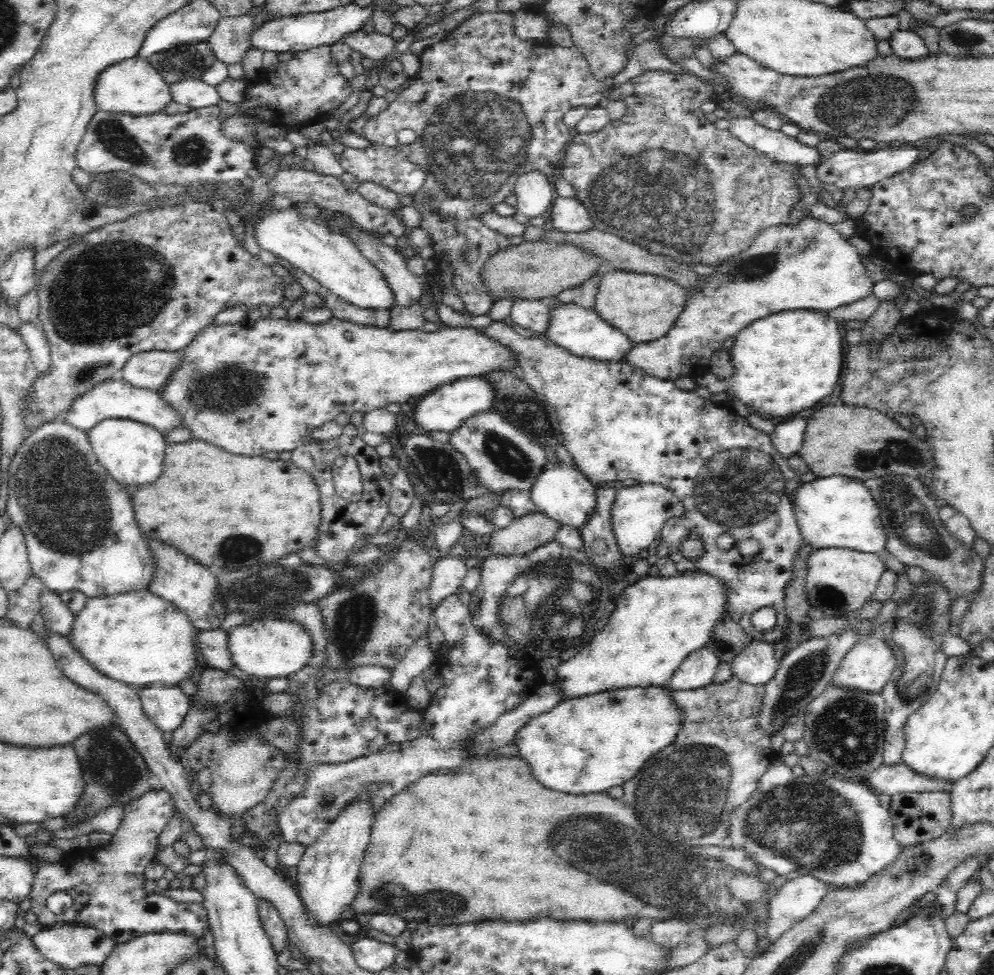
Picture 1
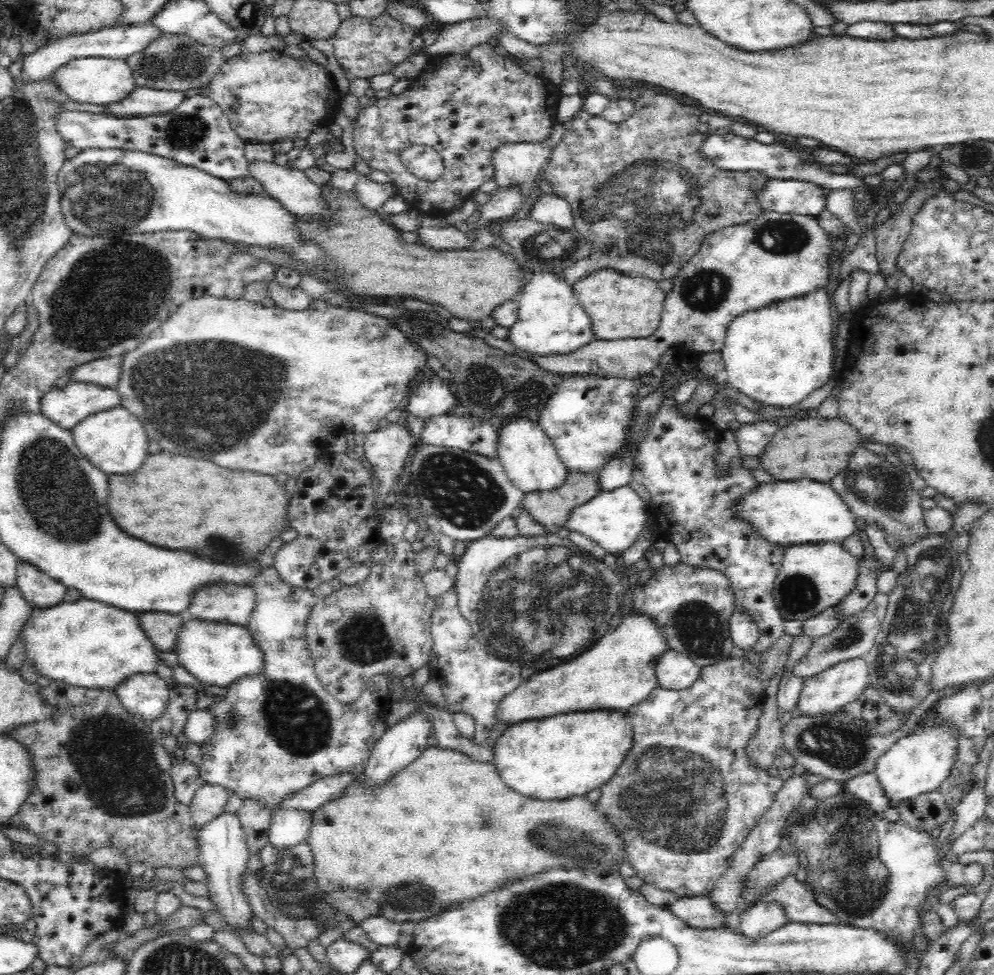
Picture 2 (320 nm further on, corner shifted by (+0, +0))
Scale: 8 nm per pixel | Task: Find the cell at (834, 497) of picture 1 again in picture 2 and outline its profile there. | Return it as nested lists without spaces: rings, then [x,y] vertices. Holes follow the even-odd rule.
[[[801,478],[794,481],[775,480],[763,483],[758,490],[748,494],[739,506],[739,516],[752,522],[771,543],[798,546],[834,542],[842,544],[858,532],[856,517],[844,499],[829,483]]]

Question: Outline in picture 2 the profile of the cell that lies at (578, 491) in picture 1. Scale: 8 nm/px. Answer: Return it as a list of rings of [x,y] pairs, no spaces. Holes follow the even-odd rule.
[[[507,418],[503,422],[497,422],[500,431],[498,458],[512,484],[515,484],[525,495],[547,493],[564,486],[569,476],[568,468],[538,422],[530,422],[527,418]]]

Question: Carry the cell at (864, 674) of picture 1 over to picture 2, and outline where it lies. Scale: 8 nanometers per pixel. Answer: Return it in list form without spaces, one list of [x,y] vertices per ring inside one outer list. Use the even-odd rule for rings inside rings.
[[[851,658],[832,666],[829,670],[821,672],[815,678],[804,681],[798,704],[800,715],[834,714],[841,711],[844,706],[855,702],[862,696],[870,684],[870,671],[866,658]]]

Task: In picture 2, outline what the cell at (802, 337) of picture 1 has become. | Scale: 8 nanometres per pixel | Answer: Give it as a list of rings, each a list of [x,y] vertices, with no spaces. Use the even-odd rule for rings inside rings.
[[[824,289],[816,290],[808,296],[803,296],[800,298],[792,298],[784,302],[776,302],[776,304],[771,304],[762,310],[754,310],[754,312],[744,313],[742,316],[735,318],[735,320],[728,326],[727,336],[725,339],[725,345],[722,347],[721,355],[724,365],[723,378],[726,380],[726,385],[736,390],[746,394],[748,398],[760,402],[760,404],[768,406],[780,406],[780,407],[789,407],[794,406],[802,402],[806,396],[814,392],[816,388],[824,386],[828,380],[835,375],[835,367],[838,365],[836,360],[836,354],[834,352],[834,343],[832,343],[832,311],[830,311],[830,299]]]

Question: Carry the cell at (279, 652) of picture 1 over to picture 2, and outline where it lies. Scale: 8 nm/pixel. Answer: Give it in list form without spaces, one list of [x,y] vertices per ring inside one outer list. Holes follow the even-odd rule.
[[[187,618],[184,628],[180,630],[179,641],[176,642],[175,653],[178,655],[178,664],[186,668],[192,676],[202,680],[207,686],[230,687],[240,678],[263,674],[266,667],[264,651],[252,638],[247,626],[225,622],[202,622]]]

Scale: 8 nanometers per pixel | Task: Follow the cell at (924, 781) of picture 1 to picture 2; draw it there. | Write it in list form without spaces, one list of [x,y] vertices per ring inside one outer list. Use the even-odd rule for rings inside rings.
[[[874,771],[859,774],[845,781],[844,791],[862,800],[872,811],[877,814],[888,810],[893,805],[891,798],[886,796],[886,791]]]

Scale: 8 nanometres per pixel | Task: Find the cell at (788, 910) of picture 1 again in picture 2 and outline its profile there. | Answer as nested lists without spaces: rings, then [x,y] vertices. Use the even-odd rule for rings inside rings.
[[[764,899],[742,914],[739,927],[744,935],[758,938],[790,923],[786,905],[782,901]]]

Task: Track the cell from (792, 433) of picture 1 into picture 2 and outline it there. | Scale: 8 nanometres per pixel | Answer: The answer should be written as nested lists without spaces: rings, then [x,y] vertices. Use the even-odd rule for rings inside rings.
[[[758,420],[752,423],[742,423],[733,433],[740,453],[758,457],[764,452],[772,436],[780,429],[778,424]]]

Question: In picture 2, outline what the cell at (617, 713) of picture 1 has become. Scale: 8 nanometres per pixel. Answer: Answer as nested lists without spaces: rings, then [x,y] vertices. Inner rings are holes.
[[[620,710],[570,714],[511,724],[493,748],[493,763],[508,788],[539,800],[565,800],[602,788],[634,745],[628,715]]]

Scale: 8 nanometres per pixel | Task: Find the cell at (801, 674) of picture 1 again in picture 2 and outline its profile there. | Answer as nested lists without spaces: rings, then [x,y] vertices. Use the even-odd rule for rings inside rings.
[[[878,592],[865,609],[846,617],[841,623],[838,623],[838,626],[832,632],[813,638],[812,646],[810,646],[808,653],[806,656],[802,656],[800,660],[796,660],[794,668],[790,671],[791,674],[796,679],[800,679],[800,681],[808,681],[810,678],[815,678],[818,674],[821,674],[821,672],[829,670],[839,662],[847,661],[851,658],[864,658],[874,646],[876,637],[882,628],[887,612],[887,602],[887,595]]]

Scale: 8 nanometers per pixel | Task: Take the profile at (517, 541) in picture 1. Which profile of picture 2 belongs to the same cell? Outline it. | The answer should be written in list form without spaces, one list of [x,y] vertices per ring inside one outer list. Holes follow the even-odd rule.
[[[569,474],[564,486],[558,490],[526,494],[520,504],[521,510],[524,510],[534,522],[537,522],[546,535],[558,535],[558,530],[565,528],[566,520],[570,518],[570,514],[599,493],[597,476],[598,474]]]

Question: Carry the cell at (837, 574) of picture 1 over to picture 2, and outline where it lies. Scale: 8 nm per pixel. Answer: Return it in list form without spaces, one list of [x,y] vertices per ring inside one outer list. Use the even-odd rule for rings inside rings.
[[[824,542],[788,546],[772,592],[784,620],[804,622],[827,608],[838,606],[852,590],[856,590],[859,576],[858,558],[841,544]]]

